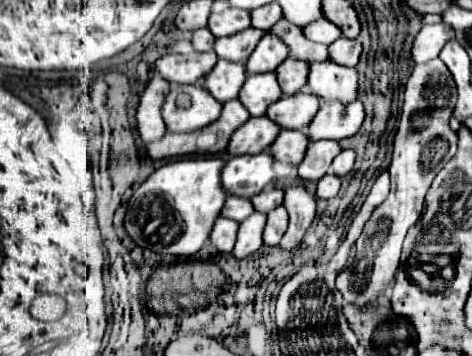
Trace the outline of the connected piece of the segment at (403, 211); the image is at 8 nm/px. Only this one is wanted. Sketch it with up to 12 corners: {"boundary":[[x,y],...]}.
{"boundary":[[440,58],[408,78],[392,190],[336,280],[386,292],[424,196],[456,152],[456,84]]}

